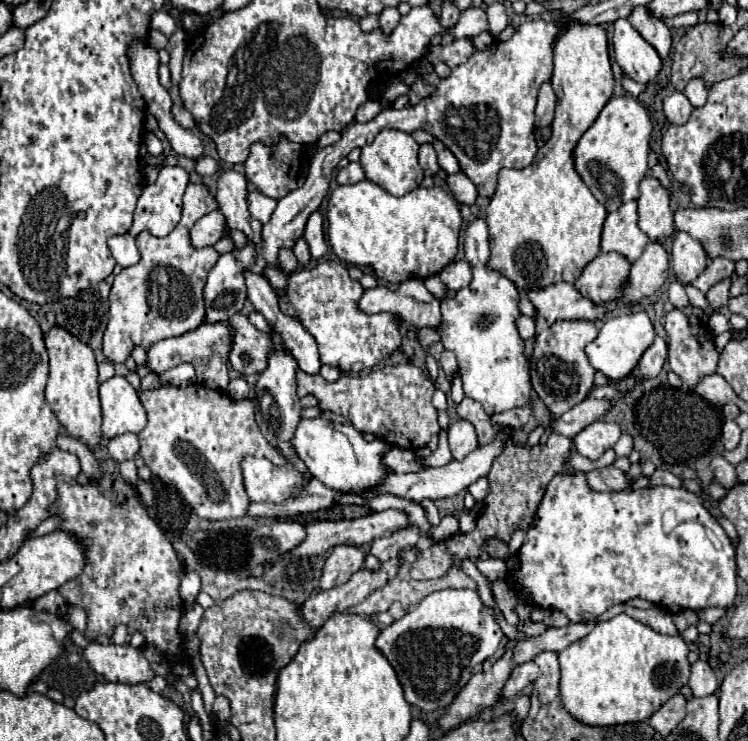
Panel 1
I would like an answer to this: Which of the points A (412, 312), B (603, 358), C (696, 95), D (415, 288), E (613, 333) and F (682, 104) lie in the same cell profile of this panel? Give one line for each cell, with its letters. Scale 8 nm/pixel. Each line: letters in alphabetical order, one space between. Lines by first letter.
A D
B E
C
F

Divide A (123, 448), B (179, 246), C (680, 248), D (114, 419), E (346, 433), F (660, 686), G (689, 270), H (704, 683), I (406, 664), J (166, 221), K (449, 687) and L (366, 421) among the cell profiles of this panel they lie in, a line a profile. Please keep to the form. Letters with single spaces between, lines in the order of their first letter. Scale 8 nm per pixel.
A
B
C G
D
E
F
H
I K
J
L

